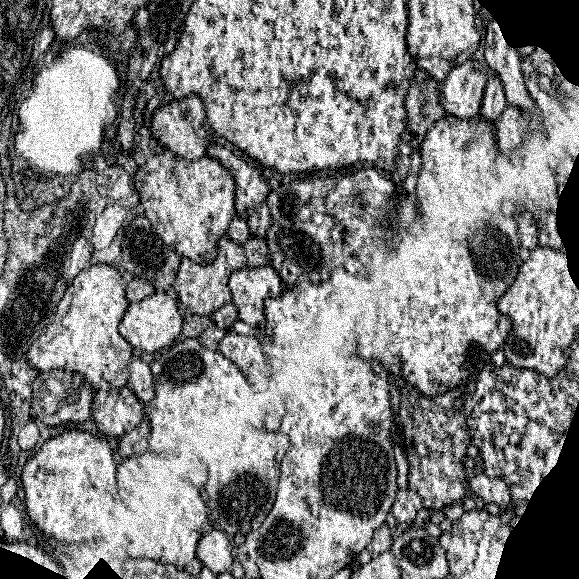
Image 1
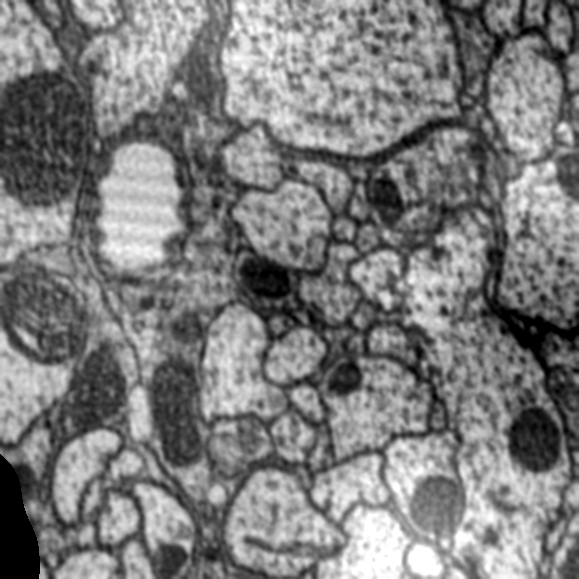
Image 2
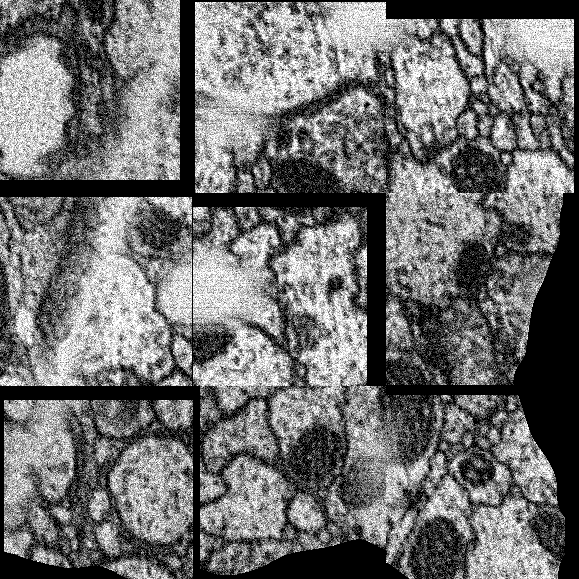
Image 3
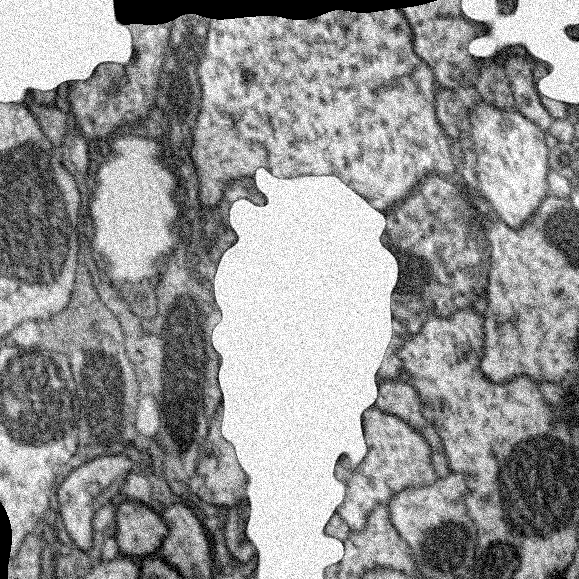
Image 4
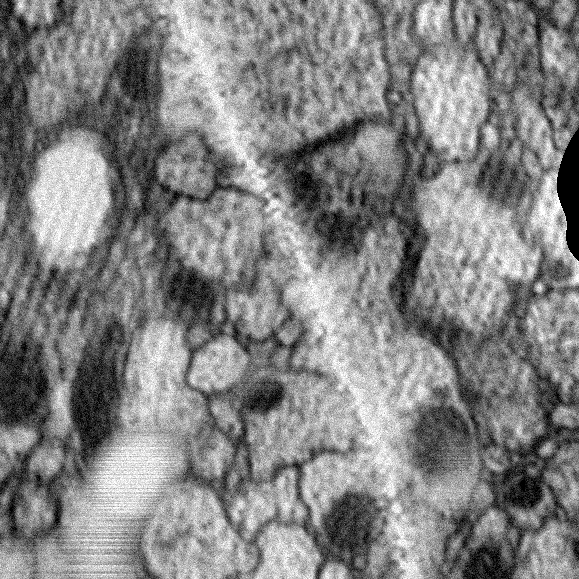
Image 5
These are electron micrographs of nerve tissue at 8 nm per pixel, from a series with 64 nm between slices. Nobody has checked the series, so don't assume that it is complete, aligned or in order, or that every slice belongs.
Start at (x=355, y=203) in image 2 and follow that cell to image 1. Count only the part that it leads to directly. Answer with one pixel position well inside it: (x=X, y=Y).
(x=258, y=223)

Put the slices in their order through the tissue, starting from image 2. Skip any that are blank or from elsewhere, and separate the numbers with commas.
2, 5, 1, 3, 4

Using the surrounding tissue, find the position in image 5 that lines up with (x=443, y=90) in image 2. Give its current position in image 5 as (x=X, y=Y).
(x=369, y=85)

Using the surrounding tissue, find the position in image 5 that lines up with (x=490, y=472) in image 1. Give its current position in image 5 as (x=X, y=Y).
(x=565, y=400)

